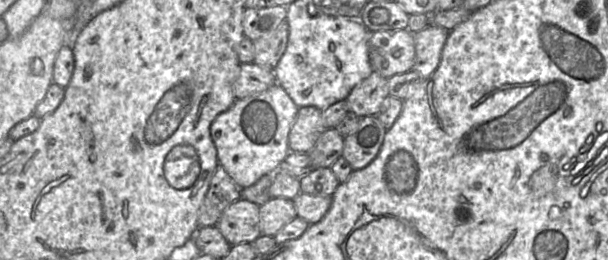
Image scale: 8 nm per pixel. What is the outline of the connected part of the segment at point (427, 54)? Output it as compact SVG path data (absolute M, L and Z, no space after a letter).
M429 24L419 32L413 33L415 45L415 61L412 70L424 78L430 77L437 69L441 53L446 42L448 31Z

